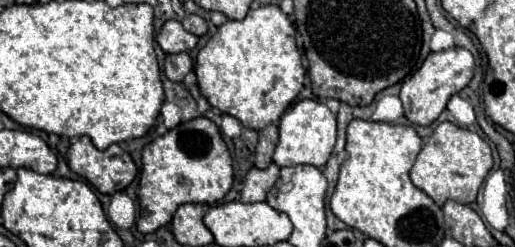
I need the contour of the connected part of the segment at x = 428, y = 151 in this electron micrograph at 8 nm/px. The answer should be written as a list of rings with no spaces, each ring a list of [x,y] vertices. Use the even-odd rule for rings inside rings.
[[[444,121],[434,129],[432,137],[418,153],[416,163],[410,169],[410,179],[420,191],[432,197],[434,203],[440,207],[448,199],[468,205],[476,201],[478,189],[490,169],[492,169],[490,145],[478,133]]]

